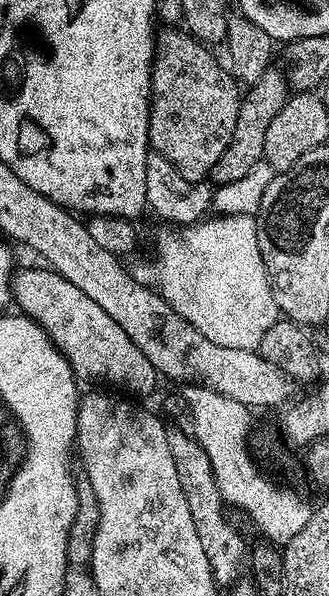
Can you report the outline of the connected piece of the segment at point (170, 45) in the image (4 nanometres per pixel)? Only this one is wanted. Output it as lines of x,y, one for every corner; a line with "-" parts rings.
161,29
156,35
148,144
155,153
166,156
186,180
203,182
218,156
226,152
230,136
234,136
242,90
232,77
231,69
223,61
220,63
205,43
180,30

